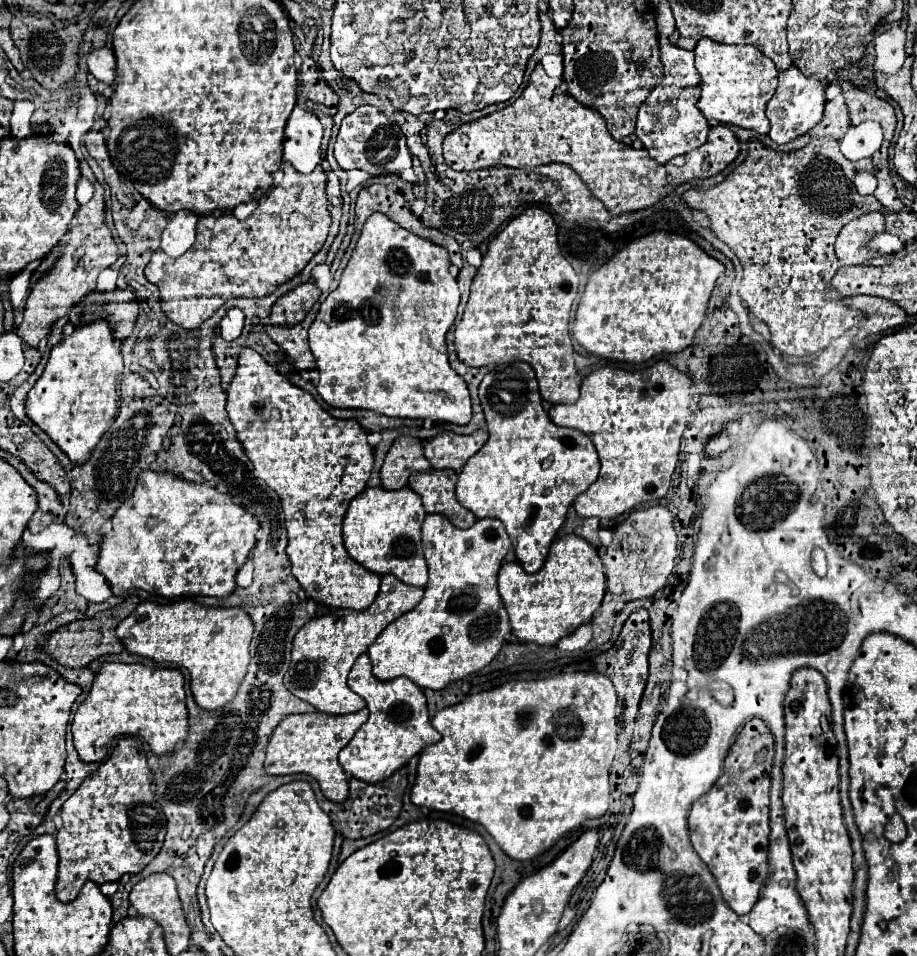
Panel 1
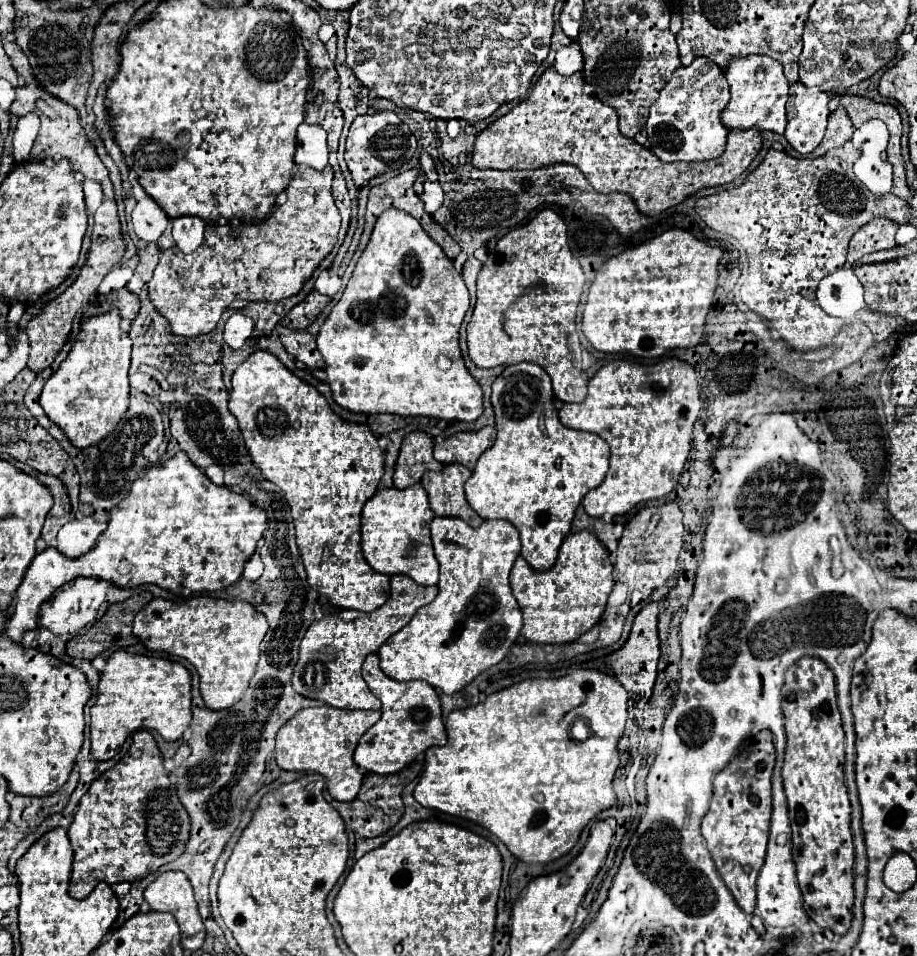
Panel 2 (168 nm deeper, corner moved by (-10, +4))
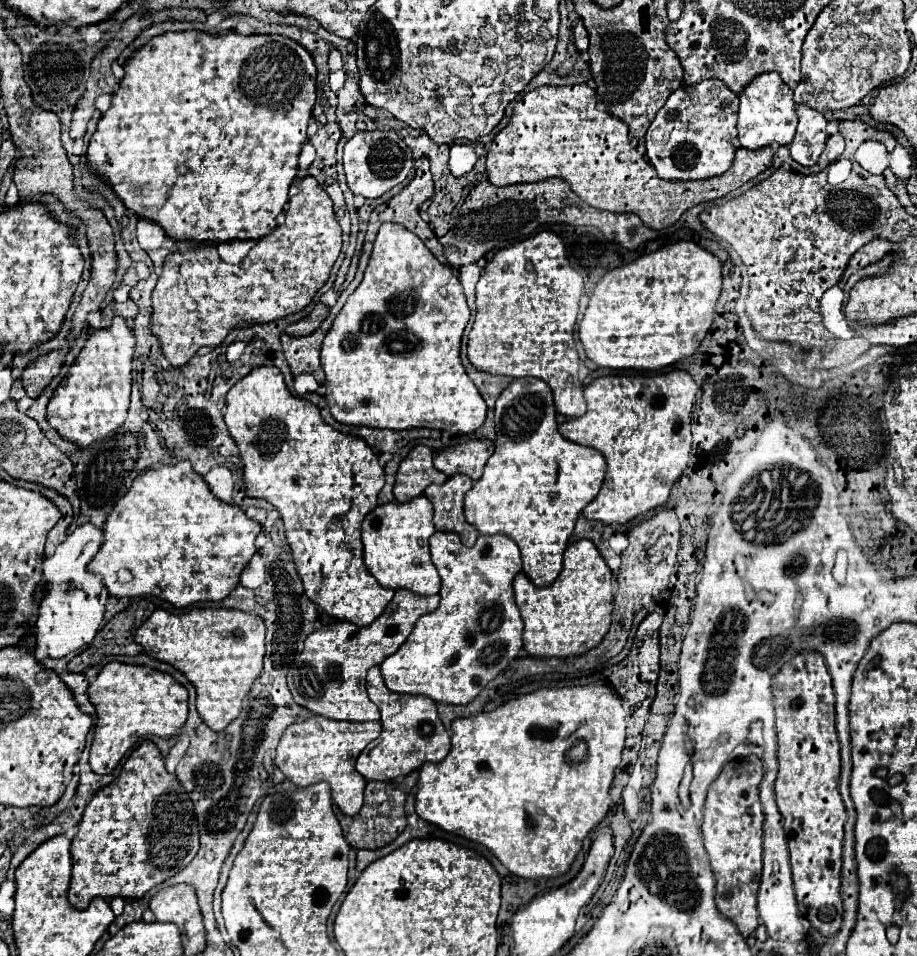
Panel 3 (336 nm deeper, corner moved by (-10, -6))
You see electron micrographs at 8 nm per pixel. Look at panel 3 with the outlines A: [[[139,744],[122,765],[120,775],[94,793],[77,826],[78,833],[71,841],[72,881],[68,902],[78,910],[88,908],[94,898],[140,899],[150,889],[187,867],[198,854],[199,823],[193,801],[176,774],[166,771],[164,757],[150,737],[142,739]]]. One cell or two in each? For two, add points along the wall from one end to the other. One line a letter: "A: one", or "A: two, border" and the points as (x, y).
A: one

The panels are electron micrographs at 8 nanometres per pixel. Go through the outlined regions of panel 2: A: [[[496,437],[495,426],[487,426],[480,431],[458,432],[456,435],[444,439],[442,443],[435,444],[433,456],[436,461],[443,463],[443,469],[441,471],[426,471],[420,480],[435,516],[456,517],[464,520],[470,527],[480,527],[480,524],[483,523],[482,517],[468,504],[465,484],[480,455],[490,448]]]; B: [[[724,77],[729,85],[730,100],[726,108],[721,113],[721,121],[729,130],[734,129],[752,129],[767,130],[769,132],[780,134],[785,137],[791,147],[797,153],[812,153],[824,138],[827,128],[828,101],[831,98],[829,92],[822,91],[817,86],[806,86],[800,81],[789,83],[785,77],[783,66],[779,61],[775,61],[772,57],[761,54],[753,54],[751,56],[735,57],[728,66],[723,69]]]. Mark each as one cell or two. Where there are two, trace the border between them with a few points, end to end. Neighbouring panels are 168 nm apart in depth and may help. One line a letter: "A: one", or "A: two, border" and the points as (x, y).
A: two, border (443, 465), (457, 462), (463, 464), (471, 471)
B: two, border (791, 83), (788, 87), (788, 96), (784, 106), (786, 124), (783, 134)

